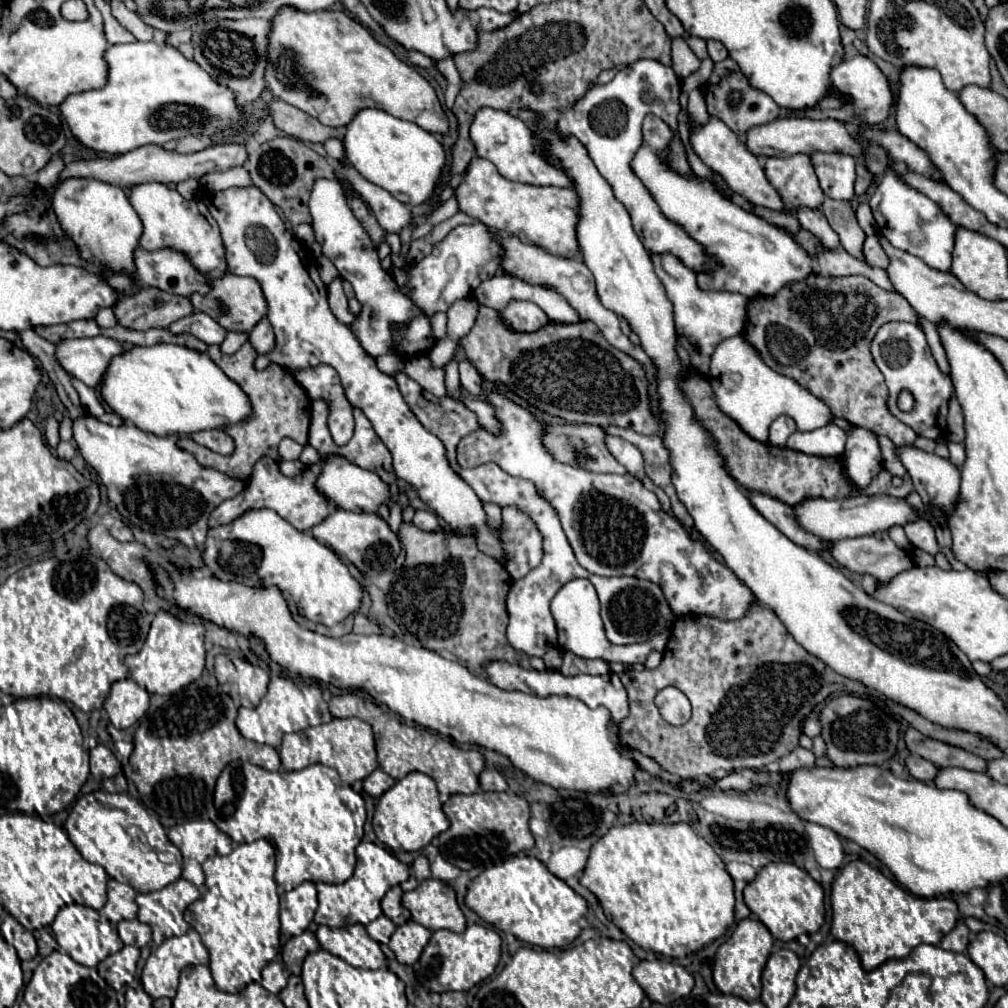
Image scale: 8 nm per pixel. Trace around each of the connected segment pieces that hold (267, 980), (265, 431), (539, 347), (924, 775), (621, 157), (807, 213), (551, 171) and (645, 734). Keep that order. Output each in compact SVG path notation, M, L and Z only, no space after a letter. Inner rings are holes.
M273 961L263 969L261 985L271 993L279 993L287 985L287 979L289 979L289 971L285 969L285 965L279 961Z
M245 343L237 353L233 355L223 355L219 351L217 345L211 345L207 349L209 359L229 377L233 379L243 393L251 399L251 413L243 423L235 423L225 427L225 433L229 433L235 441L235 451L227 457L207 457L207 467L233 477L233 479L241 479L247 481L251 475L253 465L261 459L261 457L271 457L271 459L279 459L277 457L277 445L281 439L291 437L293 441L297 441L299 445L307 445L307 435L309 435L309 409L311 409L311 399L307 397L305 389L295 381L295 377L279 365L269 365L263 371L257 371L253 367L255 357L251 355L255 353L255 349L251 347L251 343Z
M475 297L455 301L447 311L447 319L447 337L435 341L427 353L429 357L415 355L407 359L403 369L405 375L415 379L429 393L437 397L447 393L441 365L453 359L459 339L465 335L463 351L485 381L507 387L539 411L561 417L567 423L593 423L603 429L617 425L641 435L659 435L661 419L651 409L649 381L643 367L627 353L609 345L595 323L579 321L563 325L549 321L533 333L519 333L509 329L495 309L479 307Z
M909 755L905 759L905 767L909 769L911 777L915 777L917 781L925 781L925 783L931 783L937 775L937 767L919 755Z
M639 59L619 69L617 75L607 85L591 85L583 101L577 101L571 109L561 113L561 117L557 119L557 127L563 135L573 135L585 145L601 177L611 185L617 201L621 201L627 213L631 215L633 229L641 239L643 247L649 253L673 253L683 261L683 265L697 271L705 263L703 247L695 243L679 225L663 217L661 209L657 207L645 185L639 181L639 177L635 177L635 173L629 167L633 155L641 145L641 123L645 115L653 113L675 131L675 139L671 143L671 167L687 175L691 173L683 143L677 135L679 91L681 91L681 81L671 67L659 65L659 61Z
M799 207L795 211L801 227L805 227L807 231L811 231L813 235L817 235L825 247L839 247L839 237L837 233L829 227L827 219L823 217L823 213L819 209L809 209L809 207Z
M481 107L477 109L471 129L469 129L471 141L477 149L477 155L483 159L489 159L497 171L511 179L511 181L519 181L519 183L529 183L529 185L557 185L557 187L571 187L569 177L561 171L551 167L539 149L539 141L533 137L531 129L517 117L513 117L507 111L497 111L497 109L489 109L489 107Z
M755 601L753 609L737 621L721 621L707 615L677 617L661 665L653 671L627 669L619 673L619 677L629 695L629 717L619 723L621 741L651 757L661 769L679 773L683 779L693 779L701 775L715 777L717 769L727 773L731 769L759 769L793 751L799 745L801 723L807 709L813 709L835 693L839 685L827 681L829 677L841 675L829 669L815 655L807 653L793 639L781 619L771 609ZM663 687L677 687L691 701L693 717L685 725L673 727L661 717L653 699Z

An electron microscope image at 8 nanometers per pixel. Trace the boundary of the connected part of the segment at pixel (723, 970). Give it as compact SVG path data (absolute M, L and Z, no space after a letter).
M743 919L737 923L729 941L725 941L715 955L713 981L721 993L741 997L745 1001L755 1001L761 995L761 971L773 949L773 937L761 921Z

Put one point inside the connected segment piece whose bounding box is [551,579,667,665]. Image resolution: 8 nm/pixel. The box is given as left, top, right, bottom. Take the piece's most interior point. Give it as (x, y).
(575, 608)

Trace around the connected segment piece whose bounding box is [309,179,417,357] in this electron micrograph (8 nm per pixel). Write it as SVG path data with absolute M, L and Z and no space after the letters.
M315 179L309 197L309 215L313 219L311 227L315 231L317 243L323 249L323 255L337 267L339 275L353 285L355 295L363 305L351 331L355 333L355 337L371 357L389 353L391 351L389 325L407 323L417 313L415 305L409 301L407 295L403 295L397 289L397 283L391 281L389 273L383 271L377 249L371 237L367 235L365 227L361 225L361 221L355 217L353 209L349 207L345 189L337 179Z

